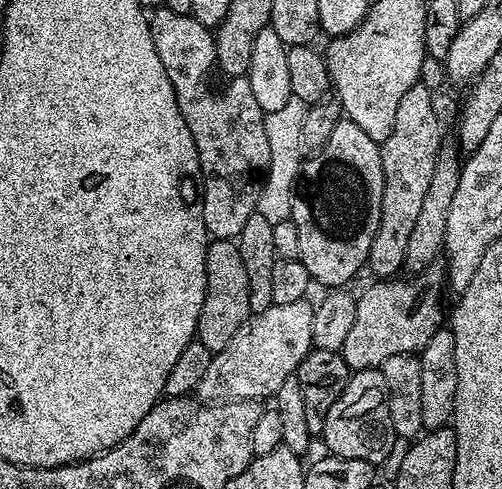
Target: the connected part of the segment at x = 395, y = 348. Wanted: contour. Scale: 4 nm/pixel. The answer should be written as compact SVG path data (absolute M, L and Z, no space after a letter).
M433 265L411 277L388 277L372 282L376 283L359 292L354 309L354 325L346 336L342 352L346 365L352 371L380 369L388 357L415 355L423 351L446 319L446 271L443 266Z

